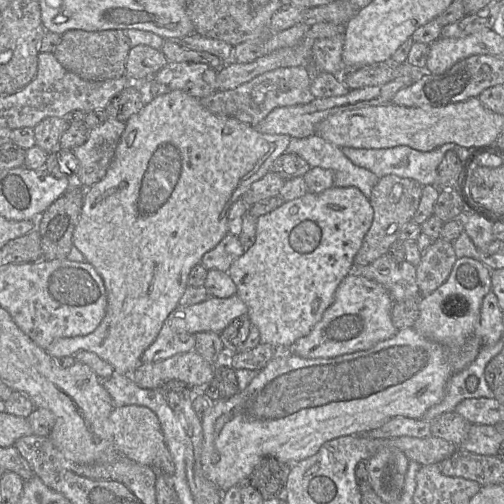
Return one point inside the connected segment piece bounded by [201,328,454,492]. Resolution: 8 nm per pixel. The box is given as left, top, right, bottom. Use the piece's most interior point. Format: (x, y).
(294, 405)

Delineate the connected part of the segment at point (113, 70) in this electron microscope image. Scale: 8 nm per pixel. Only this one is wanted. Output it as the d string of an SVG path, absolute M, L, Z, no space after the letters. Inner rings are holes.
M121 29L100 31L68 30L61 35L60 43L53 51L59 63L68 71L87 81L102 81L125 75L130 41Z

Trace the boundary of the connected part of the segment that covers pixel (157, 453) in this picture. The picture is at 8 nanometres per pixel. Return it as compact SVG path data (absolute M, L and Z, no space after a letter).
M139 405L115 406L110 414L114 442L122 455L145 466L150 466L158 473L171 477L175 465L166 447L160 422L156 414L147 407Z

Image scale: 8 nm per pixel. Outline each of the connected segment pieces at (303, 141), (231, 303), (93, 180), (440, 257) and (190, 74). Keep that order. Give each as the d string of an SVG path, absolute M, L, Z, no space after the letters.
M315 133L307 138L291 138L286 152L298 155L310 168L331 170L334 174L334 187L355 187L367 198L379 181L371 171L354 165L343 154L341 148Z
M237 295L229 298L210 297L198 304L178 306L165 319L155 341L143 352L141 361L151 363L192 351L195 349L197 333L215 332L220 335L233 320L240 316L246 316L247 313L246 304Z
M108 118L104 123L90 129L87 141L73 150L79 166L76 183L88 189L99 182L107 172L126 123Z
M439 238L422 254L416 266L416 282L420 296L427 296L439 288L449 277L457 260L451 242Z
M168 61L153 77L170 90L181 90L196 99L216 91L217 70L204 63Z

